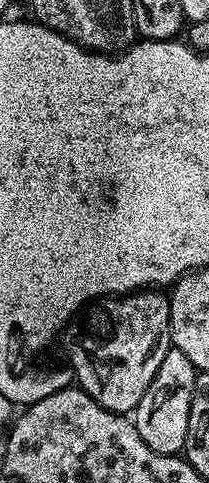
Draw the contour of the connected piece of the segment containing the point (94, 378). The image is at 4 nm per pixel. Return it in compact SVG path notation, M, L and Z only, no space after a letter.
M147 289L131 291L128 295L110 297L105 300L106 311L102 305L90 305L85 308L86 320L82 323L82 336L74 347L70 359L74 362L72 375L77 386L88 392L104 409L115 411L118 415L133 413L140 405L140 397L148 393L160 361L164 361L168 350L167 339L170 334L170 300L161 290Z

